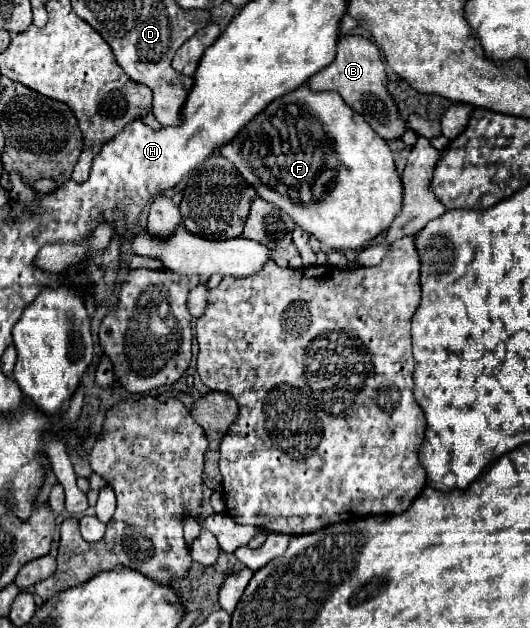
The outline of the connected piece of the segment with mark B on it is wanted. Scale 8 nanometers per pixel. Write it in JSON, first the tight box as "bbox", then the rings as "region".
{"bbox":[309,36,405,140],"region":[[[341,36],[337,42],[337,56],[335,60],[321,72],[309,78],[309,88],[313,92],[321,90],[331,90],[341,94],[341,98],[359,114],[365,114],[367,122],[371,128],[385,140],[395,140],[401,138],[405,132],[405,122],[397,114],[397,106],[389,100],[387,92],[387,74],[385,66],[381,62],[381,52],[379,48],[367,40],[365,36]]]}

